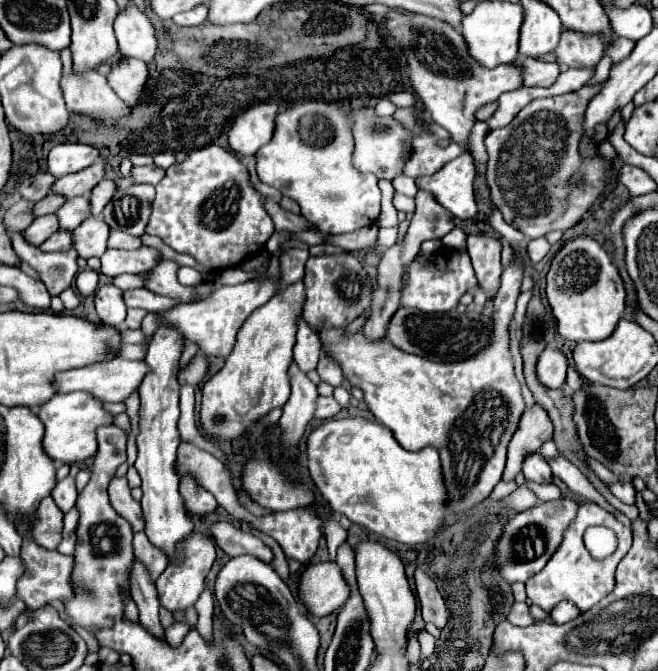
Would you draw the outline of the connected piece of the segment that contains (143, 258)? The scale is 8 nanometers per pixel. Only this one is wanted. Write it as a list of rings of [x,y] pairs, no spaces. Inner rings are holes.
[[[140,247],[136,251],[120,251],[120,249],[108,249],[100,261],[100,271],[106,277],[115,278],[124,273],[139,274],[142,271],[152,269],[158,263],[158,251],[154,247]]]

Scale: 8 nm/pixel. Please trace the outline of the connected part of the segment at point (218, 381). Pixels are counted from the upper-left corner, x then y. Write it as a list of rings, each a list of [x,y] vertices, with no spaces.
[[[298,281],[288,285],[286,291],[276,293],[240,327],[236,345],[224,367],[202,387],[200,427],[206,437],[232,441],[244,435],[246,429],[266,413],[286,405],[290,395],[288,367],[292,361],[292,347],[296,343],[296,317],[302,313],[302,301],[304,287],[302,281]]]

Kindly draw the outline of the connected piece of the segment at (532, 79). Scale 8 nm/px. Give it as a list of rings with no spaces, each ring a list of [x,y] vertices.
[[[522,55],[512,63],[522,69],[522,85],[526,87],[550,87],[560,73],[558,63],[546,63],[540,59],[534,61]]]

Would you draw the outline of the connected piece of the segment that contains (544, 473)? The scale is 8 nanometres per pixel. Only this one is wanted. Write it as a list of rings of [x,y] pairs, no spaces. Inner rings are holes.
[[[530,453],[530,457],[526,457],[526,465],[522,469],[524,477],[528,481],[534,481],[534,483],[552,483],[552,471],[550,471],[550,465],[542,459],[540,453]]]

